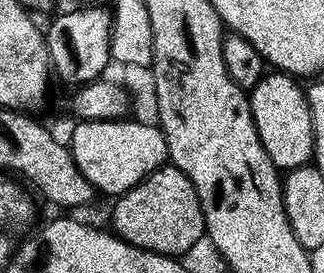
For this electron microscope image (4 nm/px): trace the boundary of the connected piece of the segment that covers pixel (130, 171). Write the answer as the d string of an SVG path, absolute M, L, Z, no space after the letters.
M113 119L79 121L69 138L71 155L77 161L77 169L94 185L98 192L110 197L124 195L133 189L149 173L168 162L167 142L163 132L154 122L127 123Z

